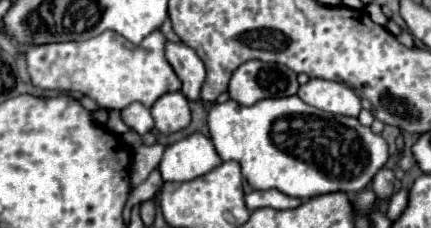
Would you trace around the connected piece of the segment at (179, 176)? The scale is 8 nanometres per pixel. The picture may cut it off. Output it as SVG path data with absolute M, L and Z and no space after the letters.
M194 132L174 144L168 144L158 168L164 182L188 182L204 176L220 164L222 158L218 156L212 140L200 132Z

